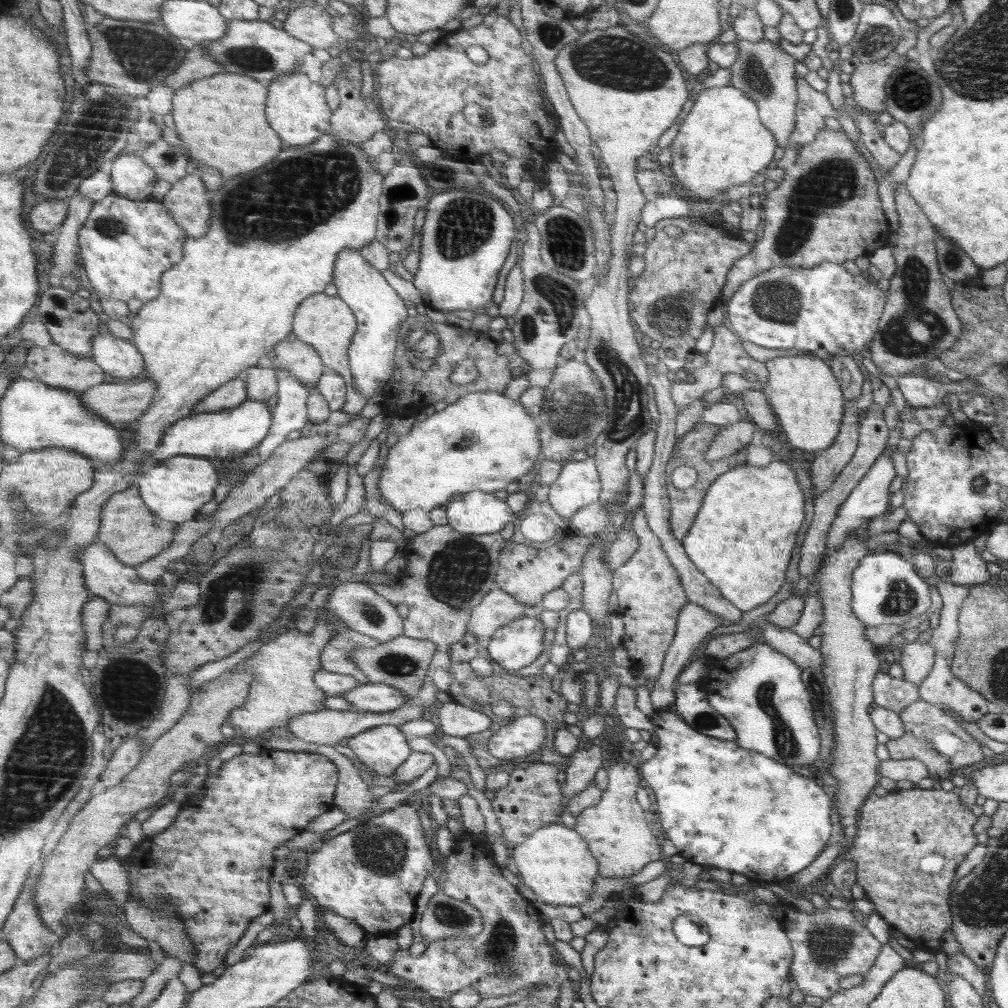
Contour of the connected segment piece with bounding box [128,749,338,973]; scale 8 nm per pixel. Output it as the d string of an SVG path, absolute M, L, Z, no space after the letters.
M262 749L256 755L248 755L242 753L239 756L232 758L232 760L226 762L220 771L213 776L209 776L205 782L205 788L194 796L190 797L182 806L182 811L178 814L178 818L173 822L172 826L166 830L160 832L157 835L146 837L144 841L136 845L136 849L128 859L130 860L130 875L132 875L131 882L131 898L137 898L148 907L164 907L166 903L172 905L174 909L180 911L182 919L186 921L186 929L190 933L190 939L196 943L198 947L198 958L194 962L194 966L198 968L202 973L206 972L222 972L222 966L230 954L230 950L240 942L240 936L244 934L244 930L248 928L248 924L252 922L252 918L260 916L262 912L266 912L266 906L268 906L268 900L270 900L270 894L268 894L268 882L270 882L270 876L272 876L272 866L274 866L274 848L278 844L282 844L288 839L294 837L294 835L307 829L308 823L315 820L316 817L328 812L335 806L334 794L335 787L338 779L337 767L322 754L308 753L308 752L288 752L278 751L272 749Z

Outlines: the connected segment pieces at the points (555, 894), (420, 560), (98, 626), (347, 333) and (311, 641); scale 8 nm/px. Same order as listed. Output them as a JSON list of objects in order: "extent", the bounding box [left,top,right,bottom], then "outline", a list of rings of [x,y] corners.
[{"extent":[510,822,599,906],"outline":[[[561,822],[544,826],[528,838],[524,843],[520,843],[510,852],[514,864],[520,872],[519,876],[523,884],[525,884],[537,898],[546,904],[557,905],[573,905],[578,906],[589,898],[592,890],[593,881],[599,874],[599,862],[595,855],[591,853],[591,849],[587,841],[576,831],[566,828]]]},{"extent":[371,524,506,655],"outline":[[[449,524],[433,526],[411,538],[407,545],[408,576],[404,576],[401,587],[380,584],[371,587],[395,607],[407,604],[409,612],[403,620],[404,636],[434,642],[440,654],[450,655],[451,646],[467,634],[472,608],[496,587],[496,569],[503,546],[506,544],[498,533],[475,535],[461,533]]]},{"extent":[84,595,113,653],"outline":[[[94,595],[92,600],[88,601],[87,608],[84,609],[84,626],[88,630],[88,648],[98,653],[102,652],[106,646],[104,626],[110,618],[113,605],[112,601]]]},{"extent":[294,293,367,415],"outline":[[[324,293],[312,294],[312,297],[304,301],[295,314],[294,330],[296,339],[314,348],[326,368],[341,374],[345,380],[347,395],[342,411],[352,415],[360,415],[367,404],[367,398],[360,395],[360,391],[354,387],[352,372],[348,363],[347,351],[358,333],[359,322],[354,312],[337,295],[326,296]]]},{"extent":[230,616,333,742],"outline":[[[319,616],[312,632],[291,630],[284,634],[274,635],[268,642],[263,642],[263,645],[252,656],[242,660],[238,664],[236,669],[248,669],[255,674],[255,677],[252,678],[250,692],[244,704],[238,710],[235,710],[230,718],[230,722],[242,732],[244,740],[250,740],[250,742],[260,741],[270,735],[270,728],[288,726],[288,722],[292,718],[296,718],[296,716],[326,709],[324,700],[326,700],[327,694],[316,686],[313,676],[321,669],[320,653],[322,653],[324,645],[333,636],[332,624],[324,616]]]}]

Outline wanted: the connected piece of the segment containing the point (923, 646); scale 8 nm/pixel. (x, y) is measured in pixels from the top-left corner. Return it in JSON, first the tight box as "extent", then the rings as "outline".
{"extent":[900,639,934,685],"outline":[[[916,639],[905,643],[901,651],[900,666],[904,669],[902,679],[919,685],[934,666],[934,645]]]}

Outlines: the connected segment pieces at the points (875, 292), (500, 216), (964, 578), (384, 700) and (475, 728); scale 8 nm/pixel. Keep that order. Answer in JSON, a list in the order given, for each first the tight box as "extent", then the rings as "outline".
[{"extent":[724,262,887,355],"outline":[[[821,262],[818,266],[812,266],[809,268],[795,268],[782,266],[780,268],[772,268],[766,270],[759,277],[755,277],[751,281],[748,281],[727,304],[724,305],[724,310],[728,310],[728,322],[732,326],[733,332],[736,336],[739,336],[741,341],[749,341],[757,346],[762,346],[763,348],[784,348],[792,349],[798,348],[802,352],[812,352],[818,350],[825,350],[830,355],[840,354],[840,352],[848,352],[848,354],[858,354],[860,350],[866,348],[866,344],[875,338],[879,329],[880,317],[883,317],[883,311],[885,310],[884,304],[887,304],[886,294],[884,290],[878,288],[876,281],[870,282],[866,280],[867,274],[862,274],[860,276],[854,276],[854,274],[849,274],[844,268],[843,264],[835,262]]]},{"extent":[412,188,514,316],"outline":[[[468,188],[435,193],[424,208],[426,213],[421,230],[419,268],[412,281],[420,291],[424,304],[436,316],[446,311],[463,311],[468,308],[480,308],[484,304],[490,305],[500,268],[508,256],[514,238],[512,216],[498,204],[498,200],[490,200],[476,192],[468,192]]]},{"extent":[947,542,994,585],"outline":[[[972,542],[953,547],[951,570],[947,579],[957,585],[984,585],[994,582],[987,566]]]},{"extent":[342,682,407,712],"outline":[[[381,682],[360,684],[342,697],[364,712],[390,712],[407,703],[404,691]]]},{"extent":[434,701,494,737],"outline":[[[456,701],[441,704],[434,720],[440,735],[468,737],[474,733],[490,733],[494,720],[484,712],[468,708]]]}]

